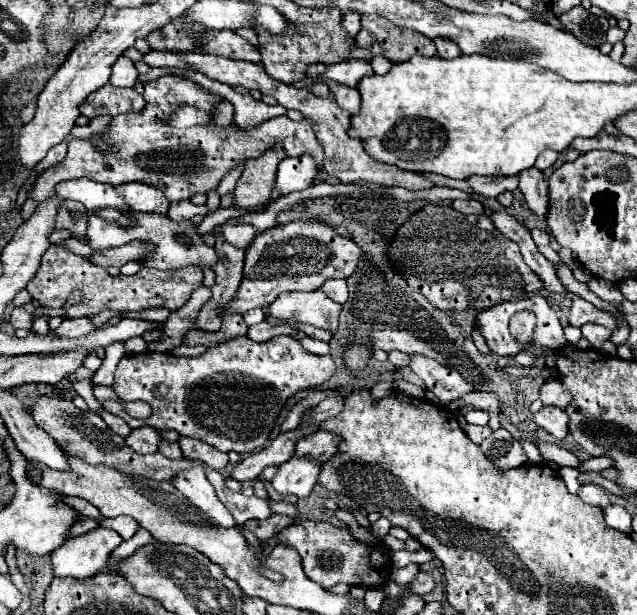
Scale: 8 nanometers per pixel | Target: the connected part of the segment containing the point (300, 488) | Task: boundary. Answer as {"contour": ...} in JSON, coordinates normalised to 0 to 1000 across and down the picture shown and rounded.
{"contour":[[[479,740],[479,743],[457,743],[447,750],[435,772],[429,776],[429,792],[441,805],[466,805],[466,808],[485,808],[491,798],[501,769],[504,769],[504,750]]]}

